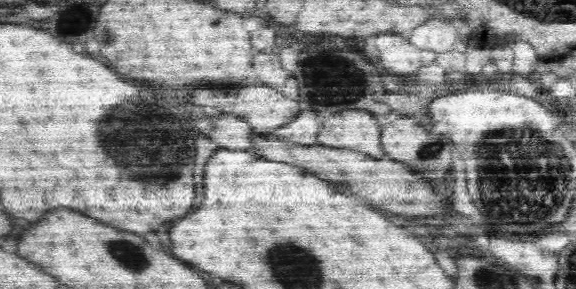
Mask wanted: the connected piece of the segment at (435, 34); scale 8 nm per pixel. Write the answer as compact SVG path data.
M436 17L428 18L424 24L417 24L416 28L407 32L406 39L419 50L448 52L459 44L456 26L450 22L451 20L436 20Z

